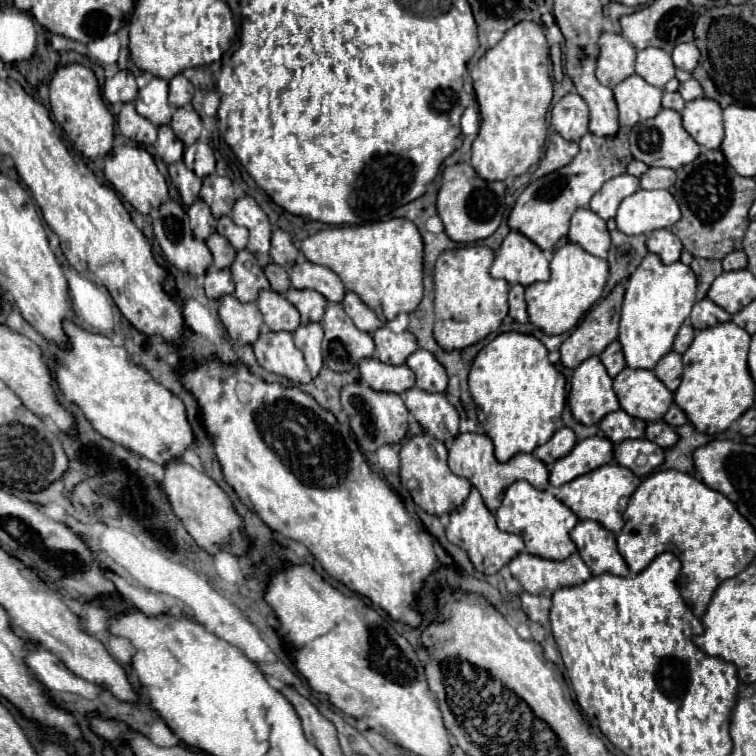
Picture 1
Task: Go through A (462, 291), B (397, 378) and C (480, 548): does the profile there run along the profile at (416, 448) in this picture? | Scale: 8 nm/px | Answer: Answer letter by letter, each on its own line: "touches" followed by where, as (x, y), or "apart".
A: apart
B: apart
C: touches (462, 504)

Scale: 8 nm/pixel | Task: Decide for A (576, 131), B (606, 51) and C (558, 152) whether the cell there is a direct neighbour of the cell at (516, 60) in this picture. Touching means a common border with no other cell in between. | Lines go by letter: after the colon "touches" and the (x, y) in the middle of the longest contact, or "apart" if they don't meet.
A: touches (548, 116)
B: apart
C: touches (543, 152)

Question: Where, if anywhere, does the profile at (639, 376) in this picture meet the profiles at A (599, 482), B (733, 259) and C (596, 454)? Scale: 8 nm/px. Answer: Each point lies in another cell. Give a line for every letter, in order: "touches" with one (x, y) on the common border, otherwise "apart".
A: apart
B: apart
C: apart

